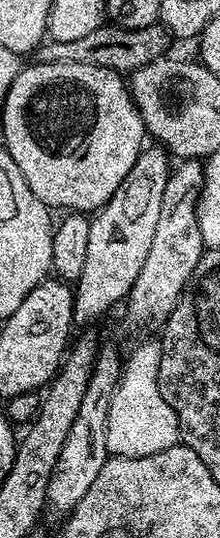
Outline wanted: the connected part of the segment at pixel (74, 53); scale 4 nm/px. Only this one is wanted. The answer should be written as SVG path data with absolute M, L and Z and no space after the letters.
M159 22L150 24L144 29L126 29L115 25L105 25L94 29L94 33L86 33L86 37L78 37L78 41L45 41L34 52L38 63L73 63L74 65L98 65L106 69L114 69L121 73L131 73L142 65L150 65L150 61L161 58L168 47L170 36Z

